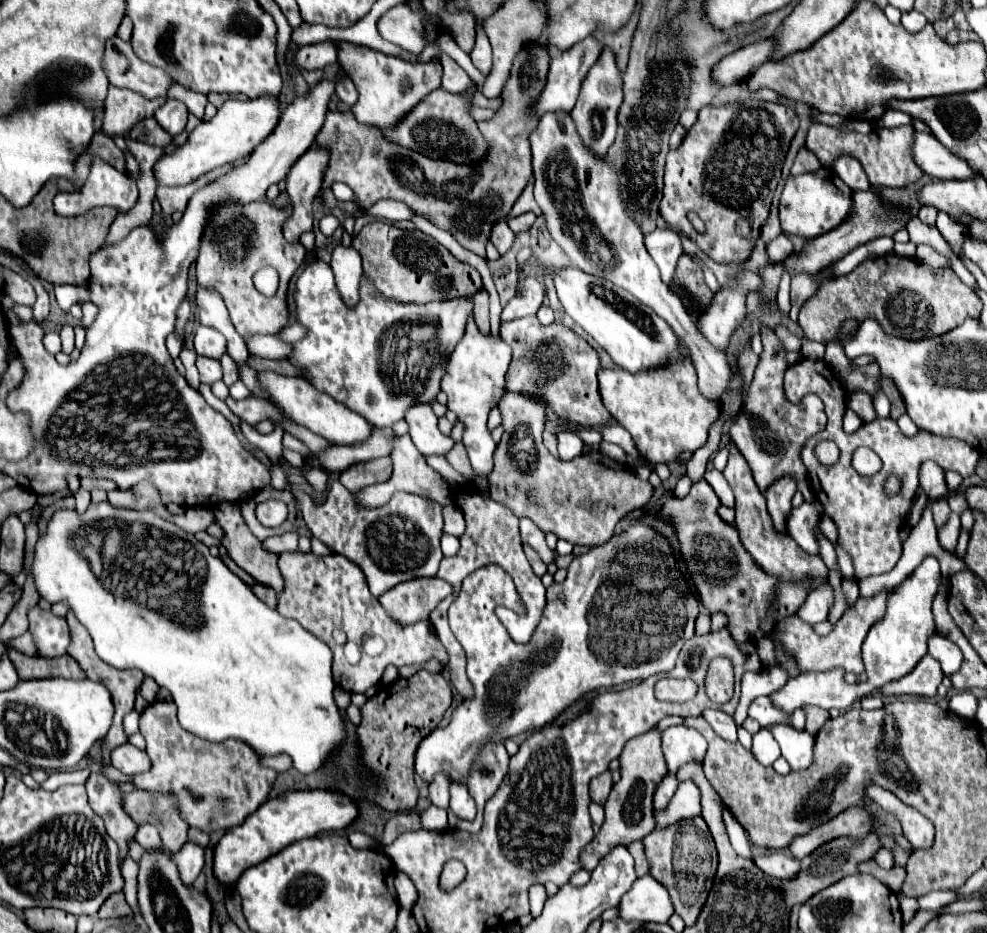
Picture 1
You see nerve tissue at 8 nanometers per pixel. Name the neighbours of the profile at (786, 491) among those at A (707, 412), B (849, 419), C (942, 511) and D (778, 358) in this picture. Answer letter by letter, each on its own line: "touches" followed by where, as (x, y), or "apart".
A: apart
B: apart
C: apart
D: touches (782, 477)

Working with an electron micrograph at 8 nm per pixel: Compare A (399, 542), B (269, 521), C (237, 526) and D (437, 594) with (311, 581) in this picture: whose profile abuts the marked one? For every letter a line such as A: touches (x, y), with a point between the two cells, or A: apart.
A: touches (361, 571)
B: apart
C: touches (278, 565)
D: touches (398, 621)

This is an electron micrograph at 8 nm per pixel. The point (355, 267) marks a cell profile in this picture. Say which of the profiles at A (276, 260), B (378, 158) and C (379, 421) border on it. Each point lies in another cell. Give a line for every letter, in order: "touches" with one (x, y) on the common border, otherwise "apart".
A: apart
B: apart
C: touches (335, 286)

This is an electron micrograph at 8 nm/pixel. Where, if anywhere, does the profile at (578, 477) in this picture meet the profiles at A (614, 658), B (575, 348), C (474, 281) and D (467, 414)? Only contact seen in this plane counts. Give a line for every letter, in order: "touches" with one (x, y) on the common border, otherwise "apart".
A: touches (604, 543)
B: touches (530, 394)
C: apart
D: touches (491, 471)

